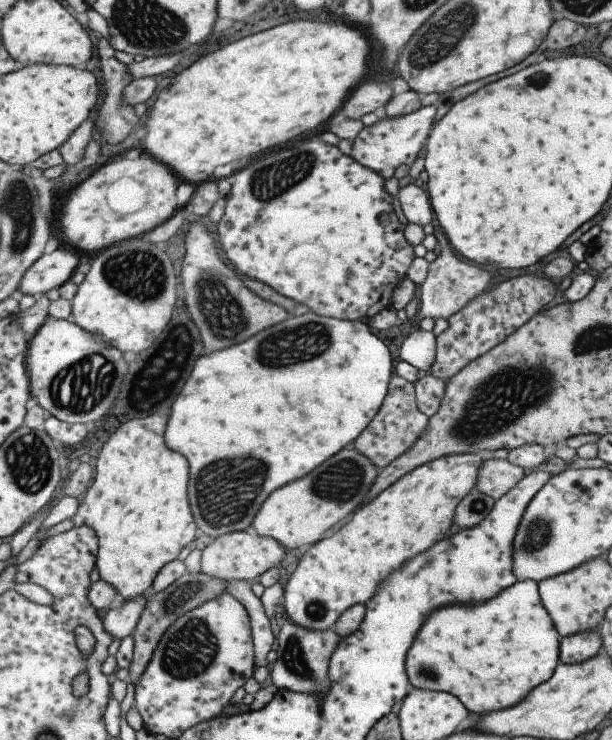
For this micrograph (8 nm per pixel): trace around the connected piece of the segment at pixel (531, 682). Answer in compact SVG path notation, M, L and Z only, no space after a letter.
M525 579L524 581L515 581L511 586L508 586L505 590L500 591L492 599L479 604L477 604L477 606L449 605L444 606L443 608L439 607L438 609L431 611L427 615L427 618L423 621L420 629L416 632L413 642L406 652L404 667L410 688L427 691L443 691L445 693L452 694L469 712L473 712L473 714L480 714L482 716L493 711L515 706L521 699L526 697L526 694L532 688L535 688L538 684L545 682L551 674L553 674L553 669L560 662L558 653L560 637L554 629L552 620L549 618L549 614L547 614L547 611L541 604L540 596L538 595L538 588L534 580Z

